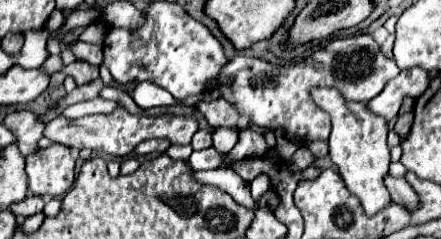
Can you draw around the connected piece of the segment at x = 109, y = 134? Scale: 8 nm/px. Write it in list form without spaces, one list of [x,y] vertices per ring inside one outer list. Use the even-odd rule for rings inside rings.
[[[117,106],[111,114],[95,114],[95,116],[85,116],[79,120],[69,120],[69,118],[55,118],[45,126],[45,138],[51,142],[65,144],[69,148],[81,150],[81,148],[91,148],[99,152],[107,152],[111,156],[129,156],[137,144],[149,140],[149,138],[169,138],[171,144],[191,144],[191,136],[199,130],[199,122],[195,118],[184,115],[163,114],[160,116],[147,116],[145,114],[131,114],[123,106]]]

